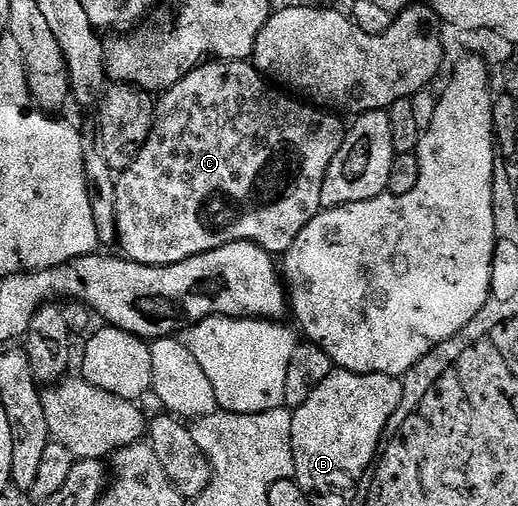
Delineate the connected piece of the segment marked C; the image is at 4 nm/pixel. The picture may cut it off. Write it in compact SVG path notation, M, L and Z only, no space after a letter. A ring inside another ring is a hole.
M207 60L157 99L157 117L148 140L140 148L136 160L132 160L130 167L121 171L116 178L117 245L122 246L123 255L144 256L148 266L171 266L233 242L254 242L258 246L263 246L272 255L285 255L292 240L296 240L296 236L300 236L304 227L322 210L320 192L324 184L324 176L328 172L330 161L336 156L342 143L344 125L342 126L343 119L337 113L327 112L302 100L295 100L281 89L270 90L270 86L271 83L263 78L249 61Z

